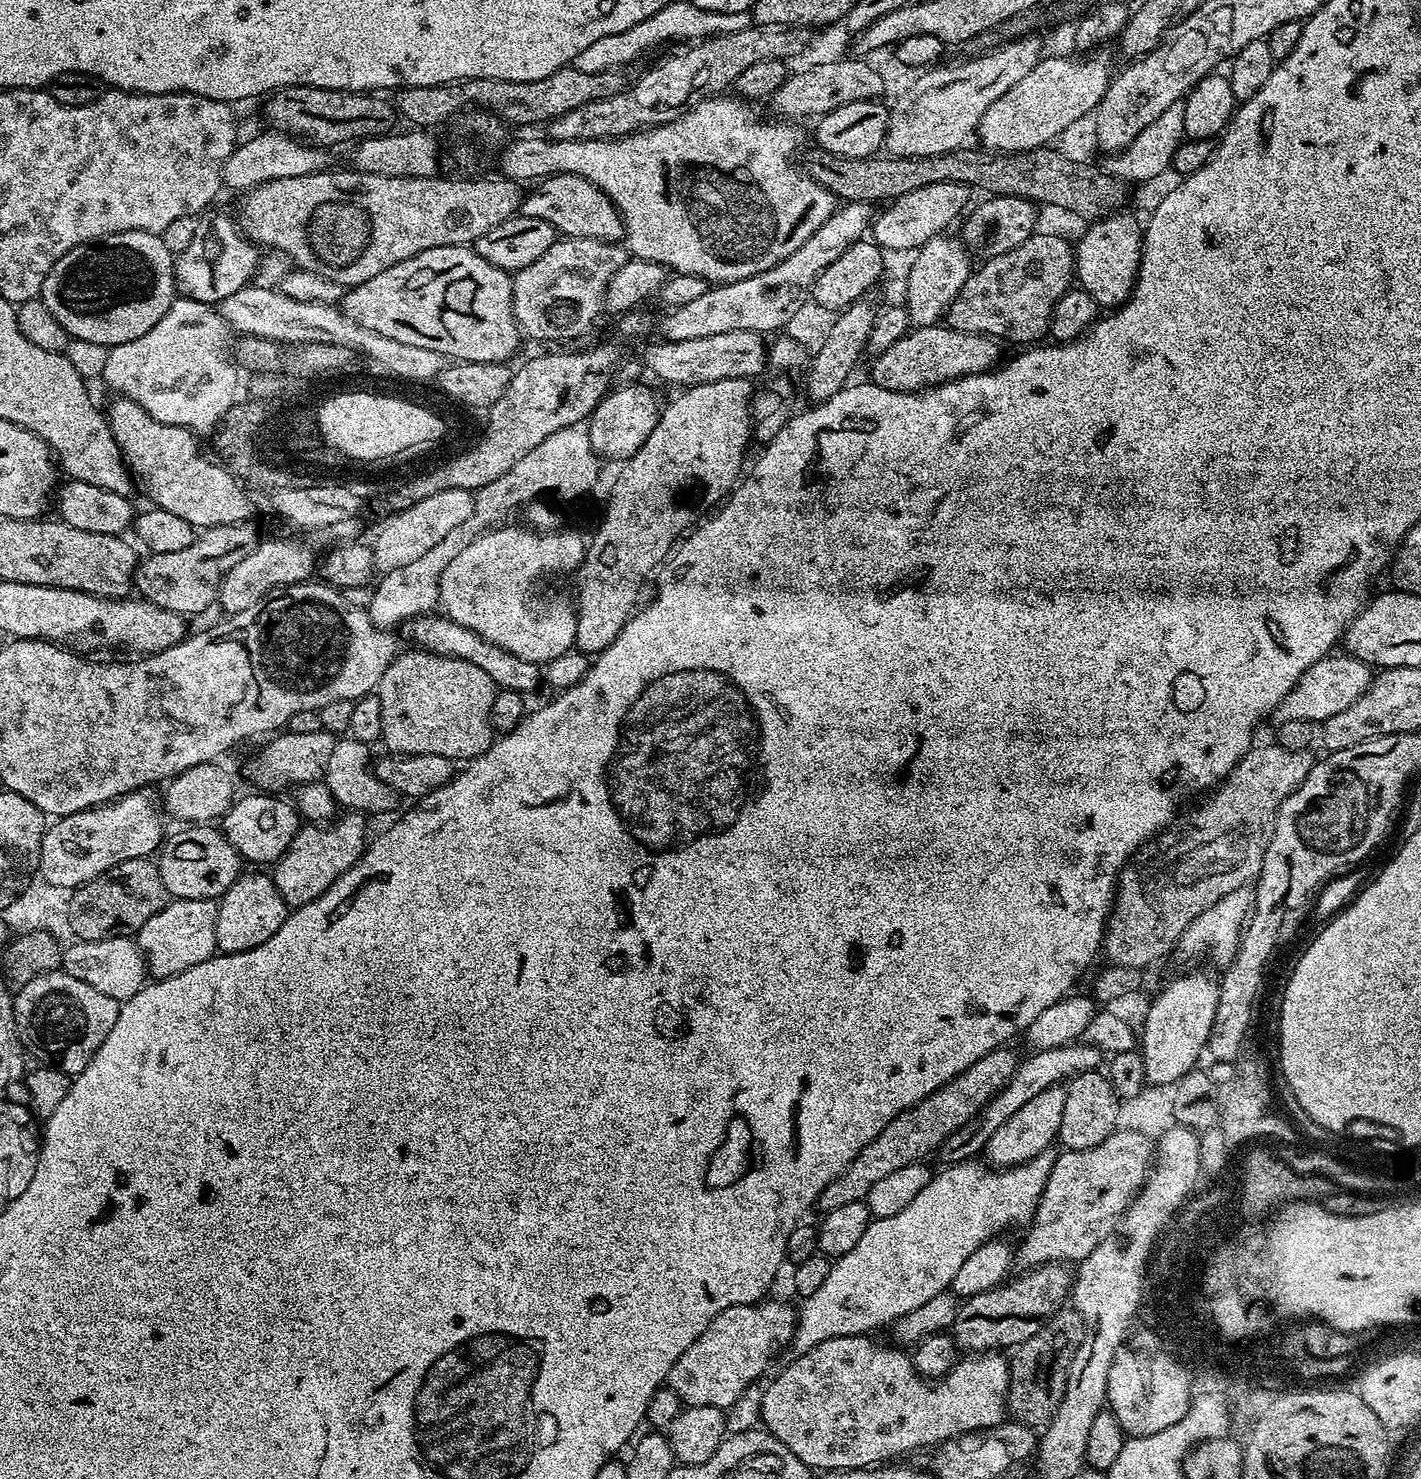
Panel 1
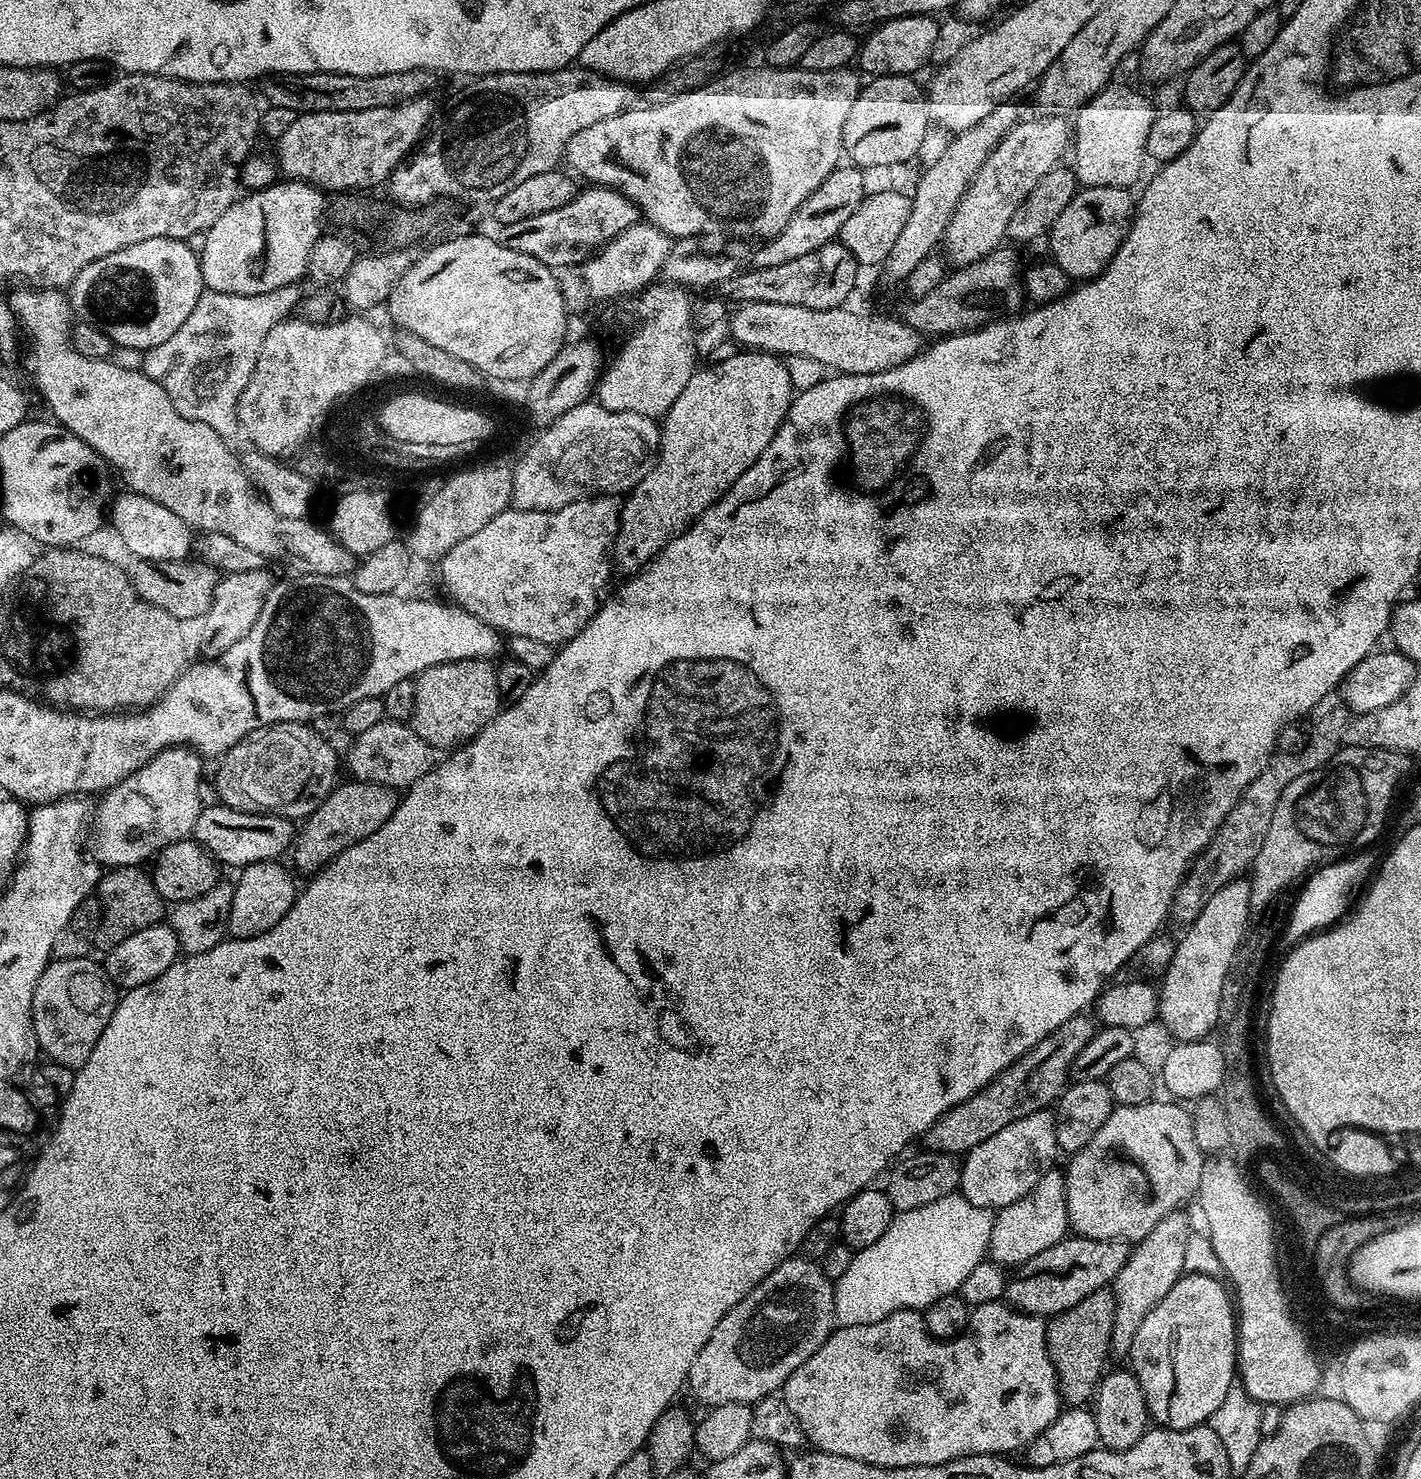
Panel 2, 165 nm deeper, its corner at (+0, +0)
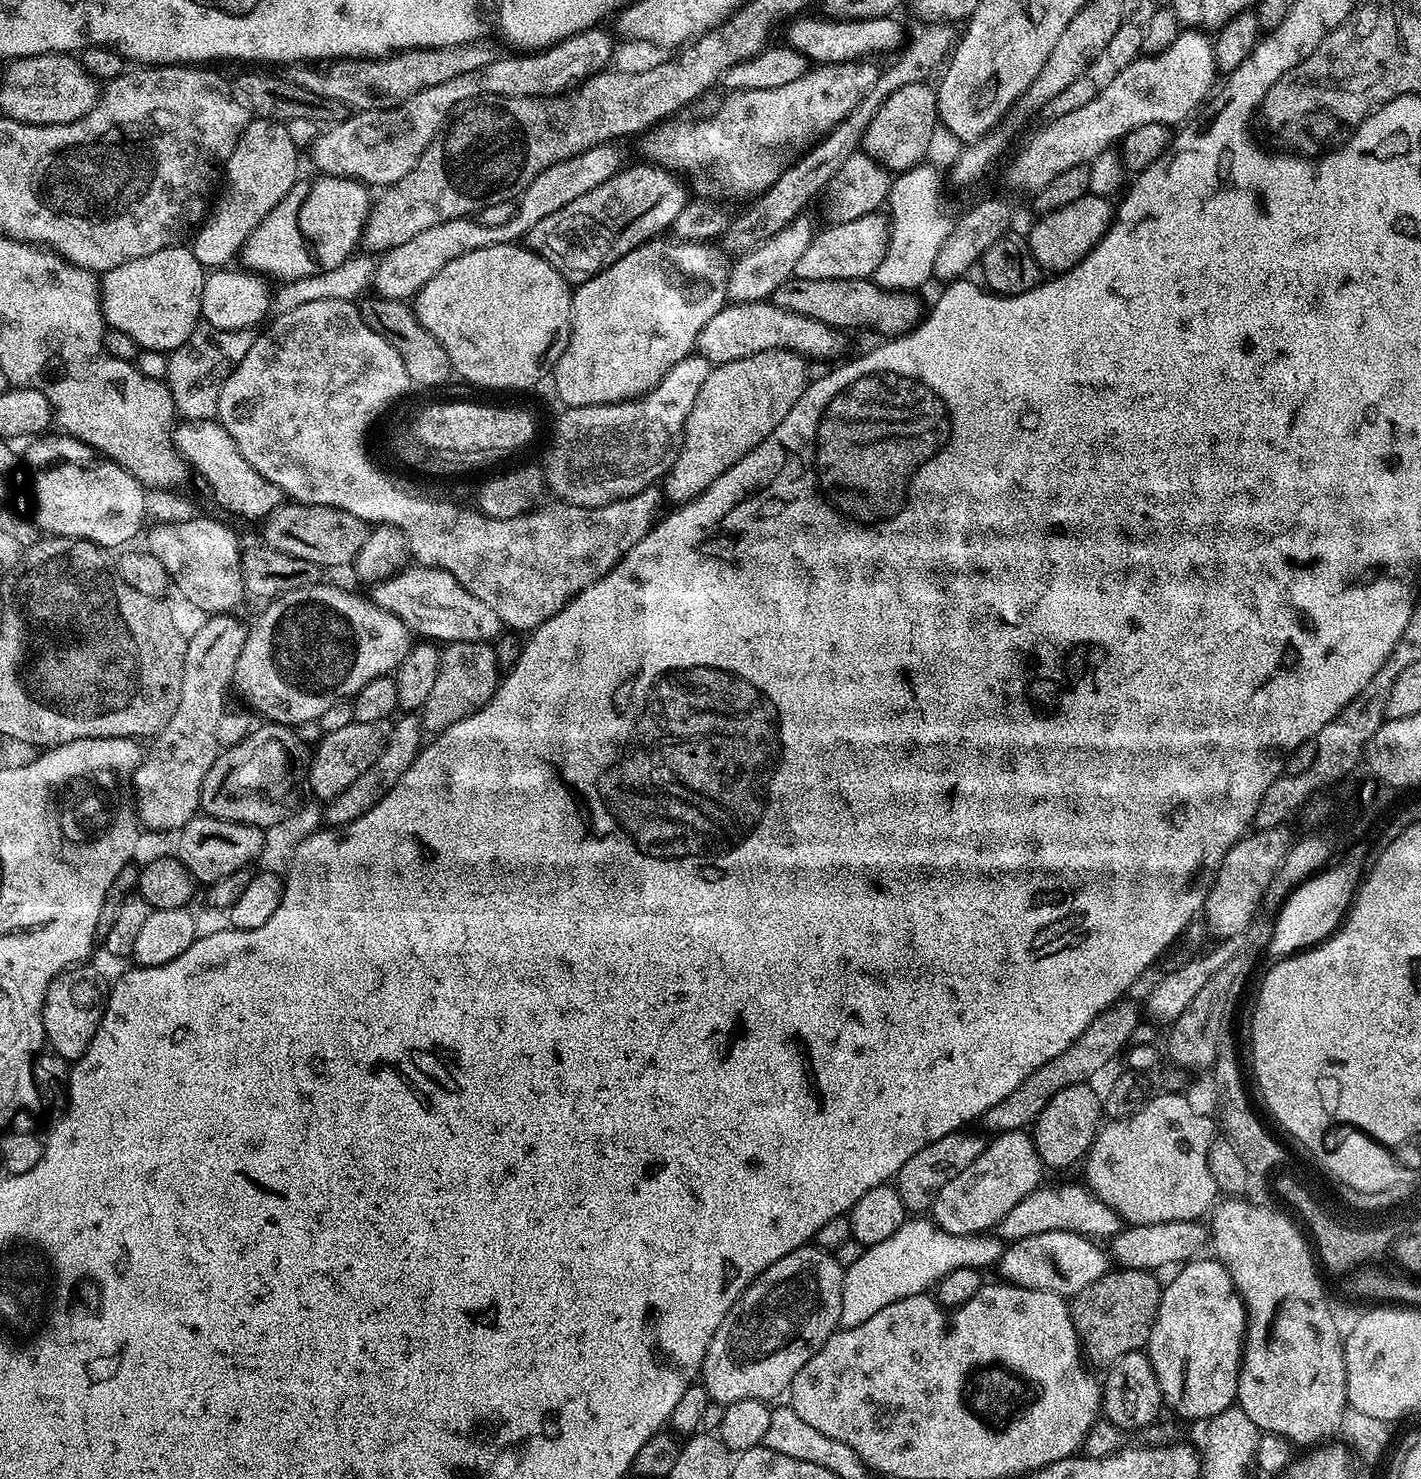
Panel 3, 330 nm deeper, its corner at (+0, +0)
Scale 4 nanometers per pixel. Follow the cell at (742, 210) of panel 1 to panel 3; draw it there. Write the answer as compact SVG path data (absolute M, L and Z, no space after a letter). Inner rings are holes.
M868 58L847 60L841 64L816 64L809 67L802 78L797 78L786 86L729 91L728 97L721 102L720 109L705 120L684 120L681 124L664 122L651 129L643 137L644 152L648 155L645 157L652 164L677 177L688 176L686 184L693 197L709 202L720 202L720 199L724 199L725 205L736 204L739 200L751 202L784 173L786 159L784 160L780 152L786 151L788 147L807 149L813 138L820 138L831 132L833 126L845 120L854 110L854 106L858 106L858 102L866 98L870 86L878 82L881 73L881 69L872 64L875 63Z

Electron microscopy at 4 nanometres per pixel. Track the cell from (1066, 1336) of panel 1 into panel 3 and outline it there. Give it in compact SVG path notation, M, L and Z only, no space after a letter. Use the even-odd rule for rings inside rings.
M1120 1268L1105 1272L1098 1282L1090 1282L1086 1290L1071 1297L1070 1311L1076 1337L1080 1340L1080 1347L1083 1355L1088 1356L1096 1364L1107 1366L1113 1364L1122 1354L1143 1349L1148 1342L1148 1335L1152 1324L1156 1320L1156 1311L1160 1305L1160 1294L1162 1291L1161 1281L1156 1281L1151 1271L1143 1272L1133 1268Z

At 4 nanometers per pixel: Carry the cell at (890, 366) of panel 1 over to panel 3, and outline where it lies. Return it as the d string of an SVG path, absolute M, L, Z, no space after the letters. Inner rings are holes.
M774 302L753 304L729 303L706 326L702 326L700 337L696 340L699 355L705 356L708 363L715 366L734 362L758 354L762 350L784 348L788 352L797 352L809 361L831 361L844 348L844 340L839 331L826 322L818 322L802 314L780 308Z

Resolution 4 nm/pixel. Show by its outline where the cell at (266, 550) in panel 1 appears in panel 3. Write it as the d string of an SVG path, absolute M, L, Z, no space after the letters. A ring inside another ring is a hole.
M209 615L205 619L208 621L196 633L193 631L189 635L178 710L155 737L156 745L149 752L147 749L132 775L134 807L139 823L145 829L175 833L201 811L202 782L222 752L218 726L226 713L224 695L233 687L232 672L236 669L238 654L242 654L242 646L248 637L246 624L234 615Z

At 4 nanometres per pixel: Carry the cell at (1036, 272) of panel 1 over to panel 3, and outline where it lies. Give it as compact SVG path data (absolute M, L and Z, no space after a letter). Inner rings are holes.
M818 278L817 280L788 279L774 295L774 303L794 314L826 322L831 328L869 328L881 332L881 337L895 338L912 331L922 316L915 295L878 285L875 279L847 280L846 278Z

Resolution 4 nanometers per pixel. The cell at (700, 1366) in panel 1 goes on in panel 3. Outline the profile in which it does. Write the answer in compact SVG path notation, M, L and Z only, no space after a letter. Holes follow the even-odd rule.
M805 1246L786 1254L786 1258L778 1258L778 1262L756 1277L738 1302L730 1306L726 1318L722 1318L722 1326L710 1338L706 1358L700 1365L702 1387L708 1391L709 1401L727 1406L744 1400L772 1402L775 1396L783 1392L785 1395L791 1389L794 1374L840 1328L843 1285L844 1269L835 1255L815 1246Z

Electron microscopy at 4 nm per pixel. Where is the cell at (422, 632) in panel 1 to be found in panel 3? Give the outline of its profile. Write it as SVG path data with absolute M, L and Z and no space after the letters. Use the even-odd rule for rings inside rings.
M321 582L310 586L302 586L298 590L284 592L282 595L267 601L263 607L264 613L248 628L248 637L242 646L242 654L238 654L236 669L232 672L232 683L234 692L237 692L253 708L248 707L253 713L261 712L265 721L274 724L300 726L296 724L308 724L311 720L312 723L319 721L320 717L326 714L326 710L330 710L335 704L343 704L349 698L356 696L358 690L362 690L362 686L366 686L366 682L374 682L374 678L395 673L398 665L405 663L409 659L414 648L413 633L403 620L400 620L394 613L379 608L367 595L359 596L356 592L347 592L346 589L339 588L336 584Z

